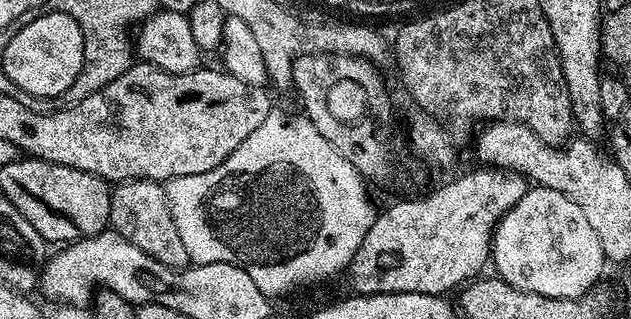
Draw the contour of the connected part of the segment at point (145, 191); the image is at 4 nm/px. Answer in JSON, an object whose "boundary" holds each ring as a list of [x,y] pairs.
{"boundary":[[[127,179],[118,182],[111,191],[109,227],[131,241],[131,245],[139,245],[147,257],[163,261],[163,265],[179,268],[190,266],[187,245],[183,245],[183,237],[179,237],[179,229],[175,229],[175,217],[171,217],[167,193],[158,180]]]}

